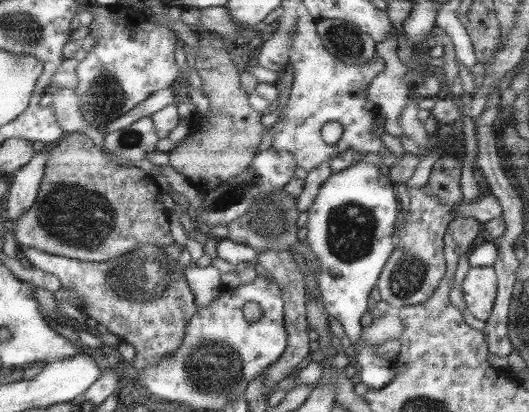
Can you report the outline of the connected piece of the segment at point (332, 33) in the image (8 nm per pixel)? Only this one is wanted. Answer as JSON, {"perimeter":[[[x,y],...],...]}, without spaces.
{"perimeter":[[[317,20],[317,32],[325,48],[349,66],[361,66],[377,56],[377,43],[351,22]]]}

